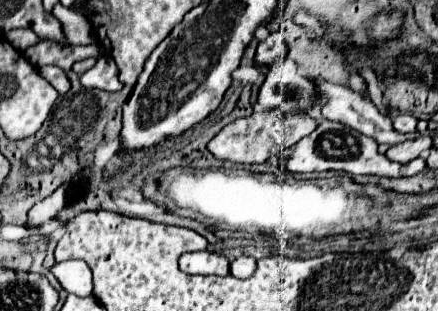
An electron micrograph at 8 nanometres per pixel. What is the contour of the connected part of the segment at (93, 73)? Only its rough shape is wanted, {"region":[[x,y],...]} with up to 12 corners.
{"region":[[101,56],[79,76],[85,88],[121,90],[115,62]]}

